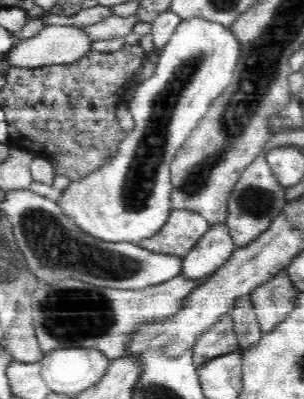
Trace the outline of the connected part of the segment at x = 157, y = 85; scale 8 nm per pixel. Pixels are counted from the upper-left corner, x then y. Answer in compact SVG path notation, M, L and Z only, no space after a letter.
M192 16L182 20L162 50L153 76L135 88L134 97L127 102L133 115L134 127L120 142L117 152L83 180L71 181L58 201L63 214L83 233L98 237L107 243L127 242L138 244L159 232L172 212L170 164L190 132L207 114L211 103L231 84L237 62L241 56L241 43L227 25Z

